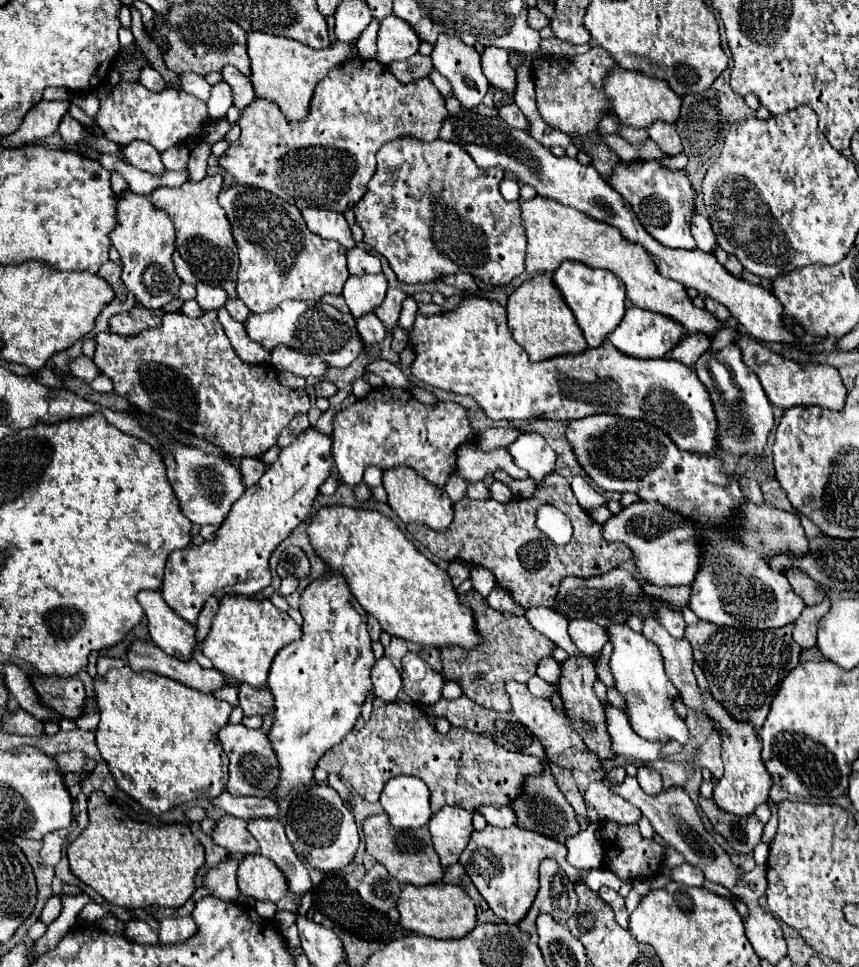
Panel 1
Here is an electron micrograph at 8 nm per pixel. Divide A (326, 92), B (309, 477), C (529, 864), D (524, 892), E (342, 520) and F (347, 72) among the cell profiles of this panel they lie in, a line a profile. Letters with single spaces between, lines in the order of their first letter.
A F
B
C D
E

